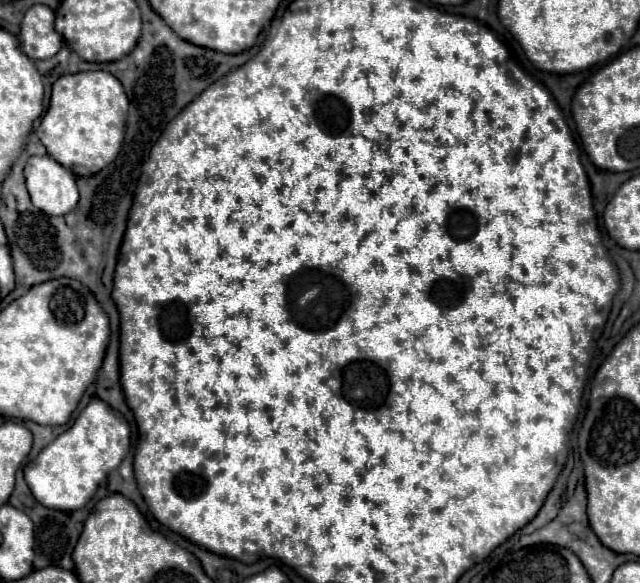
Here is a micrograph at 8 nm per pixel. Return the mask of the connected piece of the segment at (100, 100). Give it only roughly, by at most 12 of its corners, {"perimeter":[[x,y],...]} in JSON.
{"perimeter":[[108,71],[52,85],[38,139],[74,175],[122,149],[128,99]]}

